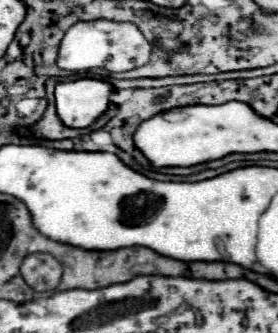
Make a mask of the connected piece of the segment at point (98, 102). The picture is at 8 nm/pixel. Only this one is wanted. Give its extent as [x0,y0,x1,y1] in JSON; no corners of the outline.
[55,78,113,128]

